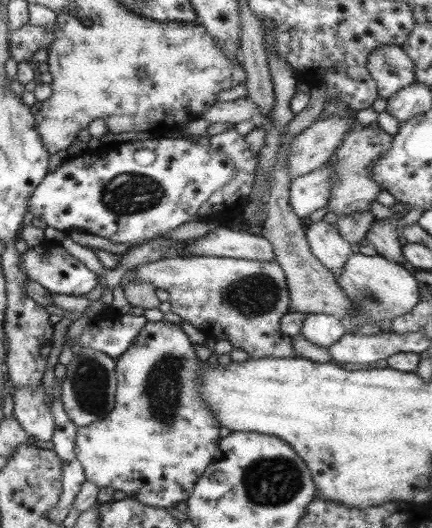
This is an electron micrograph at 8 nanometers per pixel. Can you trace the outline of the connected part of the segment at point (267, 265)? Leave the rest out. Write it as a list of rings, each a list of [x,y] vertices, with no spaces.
[[[172,256],[170,258],[164,257],[158,261],[153,261],[152,263],[146,262],[144,265],[137,265],[133,267],[136,270],[134,274],[134,280],[147,281],[154,287],[154,289],[160,289],[166,291],[168,294],[168,303],[170,304],[170,311],[177,315],[182,321],[189,323],[196,330],[205,335],[206,341],[211,344],[214,340],[226,340],[228,341],[233,349],[240,349],[244,351],[248,358],[250,359],[262,359],[262,357],[272,357],[272,358],[295,358],[296,352],[294,352],[294,346],[291,345],[290,337],[283,335],[280,332],[280,319],[289,312],[289,298],[286,287],[286,280],[282,268],[278,265],[276,260],[272,261],[252,261],[238,258],[230,257],[202,257],[202,256]]]

